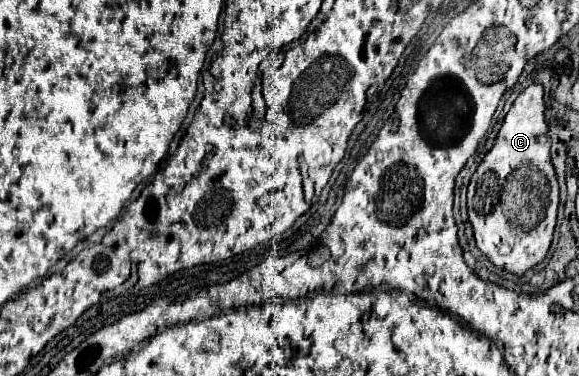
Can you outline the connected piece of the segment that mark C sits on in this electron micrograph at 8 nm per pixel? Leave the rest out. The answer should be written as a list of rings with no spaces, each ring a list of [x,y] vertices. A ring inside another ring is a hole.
[[[531,83],[511,105],[495,145],[467,187],[467,209],[477,249],[493,265],[513,275],[523,275],[545,259],[557,225],[559,185],[549,157],[551,141],[543,113],[543,85]]]

